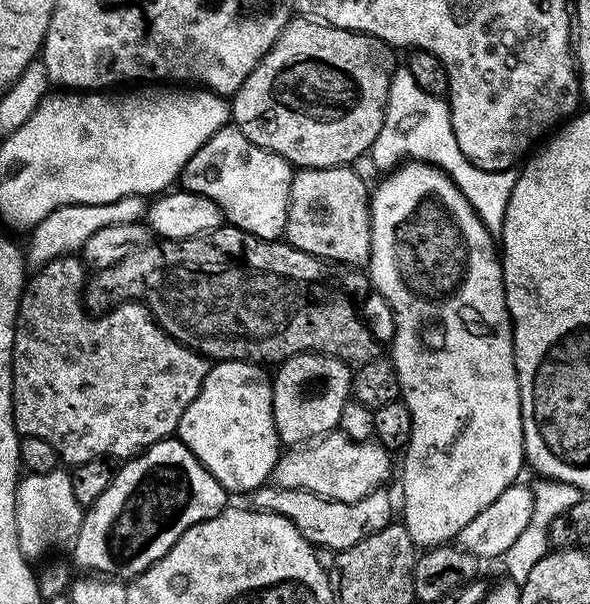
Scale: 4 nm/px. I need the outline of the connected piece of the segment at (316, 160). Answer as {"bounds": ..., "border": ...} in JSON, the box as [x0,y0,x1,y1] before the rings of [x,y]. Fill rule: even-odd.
{"bounds":[230,16,398,168],"border":[[[296,16],[285,24],[284,30],[278,36],[276,42],[266,52],[266,56],[256,65],[254,72],[246,76],[242,88],[231,95],[230,118],[231,121],[244,133],[255,146],[268,150],[271,154],[282,156],[287,162],[296,168],[326,168],[327,166],[346,166],[355,163],[355,158],[360,158],[371,151],[378,132],[382,132],[384,113],[388,107],[388,93],[390,92],[390,80],[392,71],[397,69],[398,62],[392,59],[393,47],[386,45],[369,34],[359,34],[353,30],[343,30],[337,26],[329,26],[327,22],[321,22],[311,16]]]}

